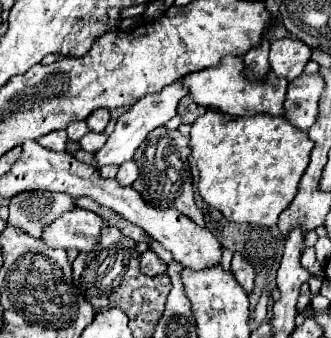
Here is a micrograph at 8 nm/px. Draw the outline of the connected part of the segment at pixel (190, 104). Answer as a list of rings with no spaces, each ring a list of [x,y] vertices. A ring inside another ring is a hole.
[[[184,96],[182,100],[180,100],[180,108],[178,108],[178,116],[182,118],[182,122],[184,124],[192,124],[198,116],[202,116],[204,114],[204,106],[200,106],[200,104],[196,104],[190,96]]]

